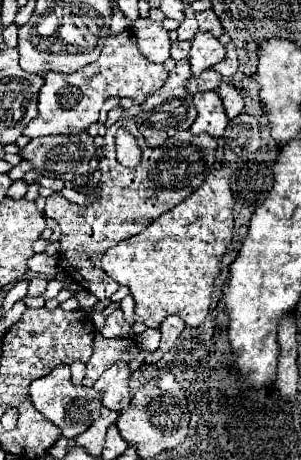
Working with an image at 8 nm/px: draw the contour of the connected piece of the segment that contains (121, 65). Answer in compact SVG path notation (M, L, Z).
M118 33L104 43L98 61L68 75L58 75L56 71L44 73L44 85L38 95L38 117L32 119L22 133L34 139L44 135L88 131L88 127L98 121L100 107L110 95L132 97L136 103L144 103L148 95L156 93L164 85L166 77L168 71L162 65L148 61L138 51L138 39L134 33Z

